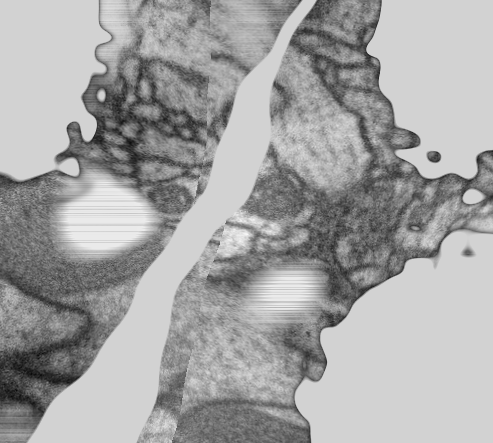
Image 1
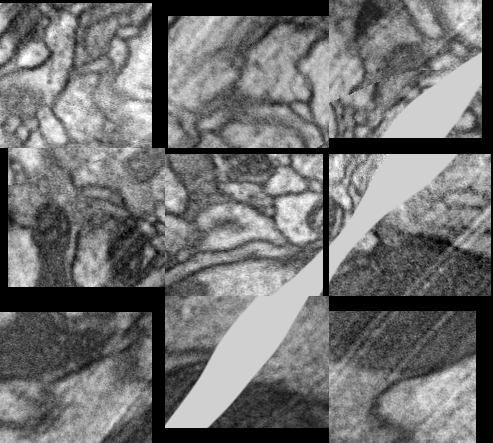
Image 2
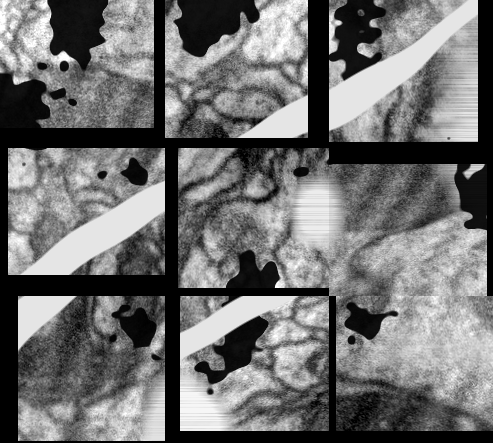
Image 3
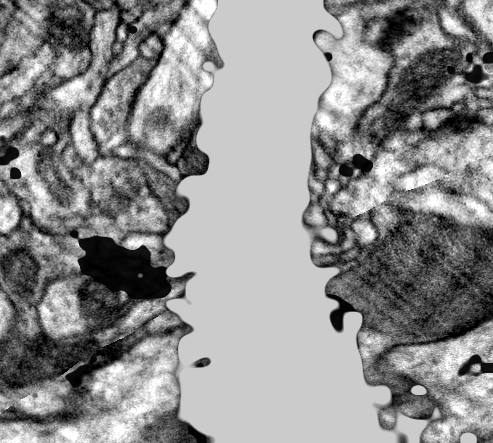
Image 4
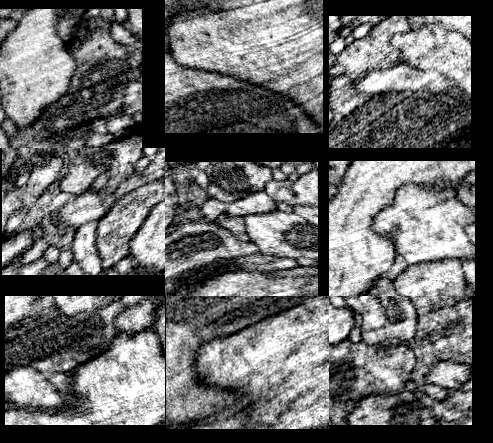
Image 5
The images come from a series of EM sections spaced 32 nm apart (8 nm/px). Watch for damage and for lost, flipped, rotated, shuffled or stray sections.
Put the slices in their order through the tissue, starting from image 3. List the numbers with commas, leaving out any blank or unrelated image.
3, 2, 4, 5, 1

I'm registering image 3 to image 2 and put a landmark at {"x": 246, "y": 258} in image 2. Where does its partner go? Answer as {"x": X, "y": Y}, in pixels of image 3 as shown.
{"x": 252, "y": 414}

